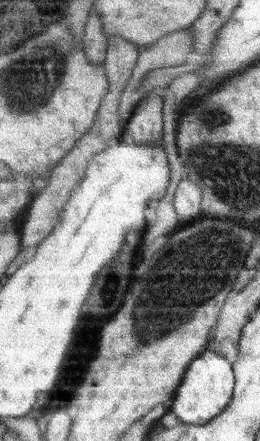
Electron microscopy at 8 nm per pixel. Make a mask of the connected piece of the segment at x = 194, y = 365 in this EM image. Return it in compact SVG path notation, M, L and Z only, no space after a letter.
M213 350L205 351L190 364L181 386L174 395L170 410L175 413L179 421L204 425L220 415L233 401L236 383L233 363Z

